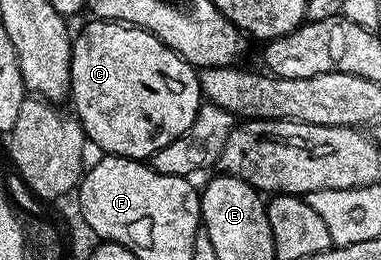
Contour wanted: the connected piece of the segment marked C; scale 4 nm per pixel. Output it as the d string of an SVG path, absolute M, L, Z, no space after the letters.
M90 19L90 22L79 33L75 32L73 34L72 42L68 97L70 101L74 100L72 112L82 124L82 130L86 132L87 142L93 148L95 145L96 148L102 149L98 151L111 157L149 159L153 157L156 151L160 151L160 147L168 147L168 143L172 143L172 139L184 135L184 131L188 131L188 127L192 127L192 119L196 119L198 109L204 103L199 70L195 66L188 64L179 53L172 52L156 35L152 35L147 29L137 29L135 25L123 25L121 21Z

